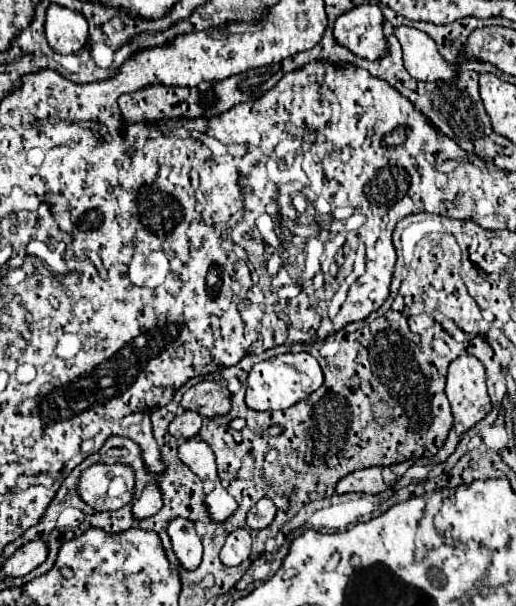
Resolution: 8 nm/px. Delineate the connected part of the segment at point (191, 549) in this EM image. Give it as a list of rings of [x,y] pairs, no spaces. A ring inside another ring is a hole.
[[[172,518],[172,520],[168,520],[166,532],[172,540],[172,550],[178,558],[178,562],[186,570],[198,568],[198,564],[202,562],[202,542],[196,536],[194,524],[184,518]]]

